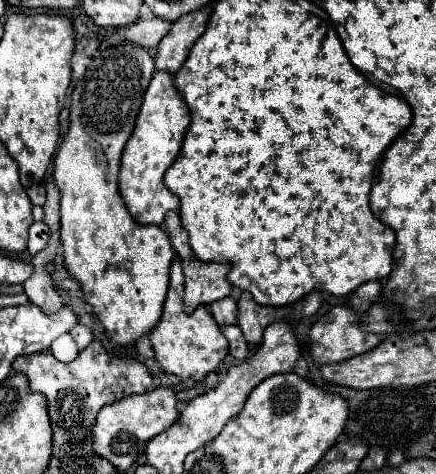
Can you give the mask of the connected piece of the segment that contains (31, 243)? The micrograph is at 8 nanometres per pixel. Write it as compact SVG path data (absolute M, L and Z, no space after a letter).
M34 222L30 226L30 240L28 240L28 254L34 256L38 250L42 250L50 240L50 230L44 222Z

